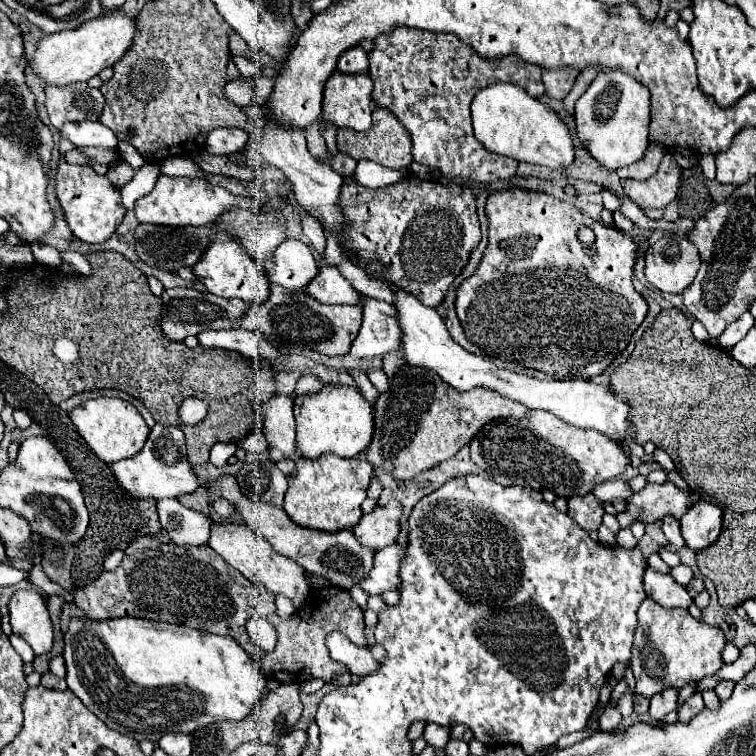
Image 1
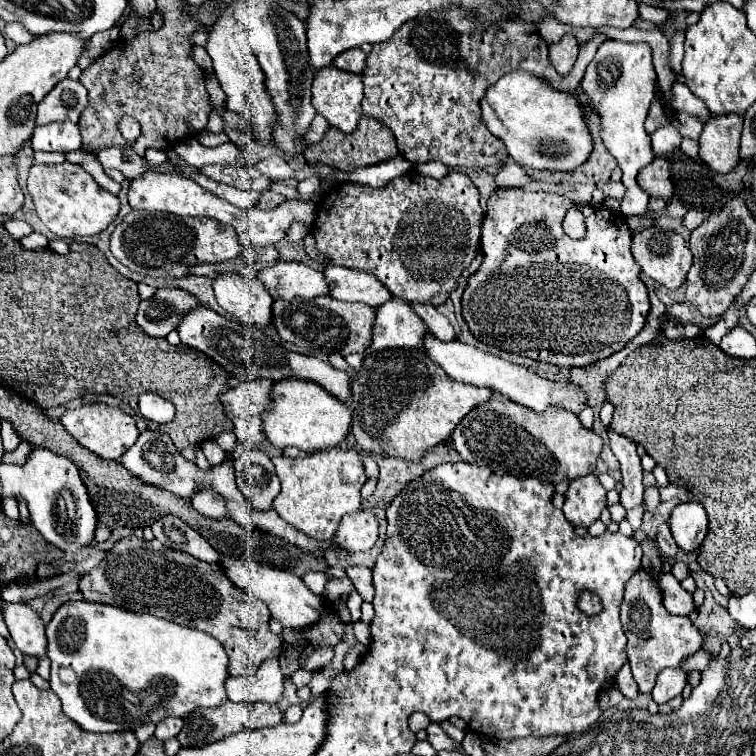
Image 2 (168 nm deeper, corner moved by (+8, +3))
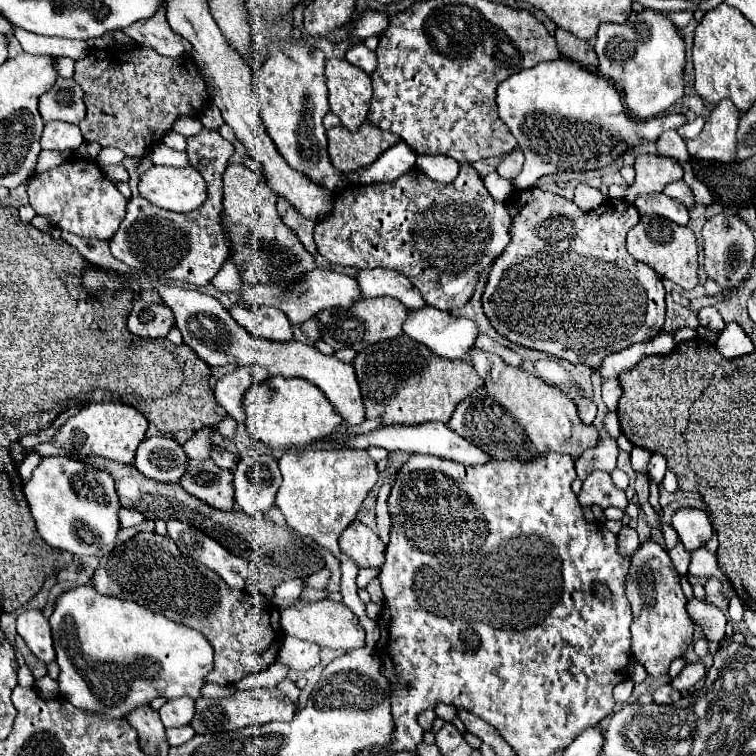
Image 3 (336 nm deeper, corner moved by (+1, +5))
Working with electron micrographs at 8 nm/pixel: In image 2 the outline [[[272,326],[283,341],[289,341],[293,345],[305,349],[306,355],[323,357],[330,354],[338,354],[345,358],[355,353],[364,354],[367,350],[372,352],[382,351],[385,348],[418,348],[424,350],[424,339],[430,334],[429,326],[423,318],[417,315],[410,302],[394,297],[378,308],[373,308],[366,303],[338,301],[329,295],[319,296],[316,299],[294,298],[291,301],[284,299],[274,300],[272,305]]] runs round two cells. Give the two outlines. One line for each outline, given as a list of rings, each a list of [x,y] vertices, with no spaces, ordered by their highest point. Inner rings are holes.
[[[329,295],[291,301],[277,299],[272,305],[272,326],[280,339],[305,349],[306,355],[314,357],[323,357],[323,353],[328,356],[338,354],[343,358],[355,353],[364,354],[371,344],[375,319],[376,308],[359,301],[338,301]]]
[[[394,297],[376,308],[372,340],[368,350],[385,348],[418,348],[424,350],[429,326],[417,315],[410,302]]]

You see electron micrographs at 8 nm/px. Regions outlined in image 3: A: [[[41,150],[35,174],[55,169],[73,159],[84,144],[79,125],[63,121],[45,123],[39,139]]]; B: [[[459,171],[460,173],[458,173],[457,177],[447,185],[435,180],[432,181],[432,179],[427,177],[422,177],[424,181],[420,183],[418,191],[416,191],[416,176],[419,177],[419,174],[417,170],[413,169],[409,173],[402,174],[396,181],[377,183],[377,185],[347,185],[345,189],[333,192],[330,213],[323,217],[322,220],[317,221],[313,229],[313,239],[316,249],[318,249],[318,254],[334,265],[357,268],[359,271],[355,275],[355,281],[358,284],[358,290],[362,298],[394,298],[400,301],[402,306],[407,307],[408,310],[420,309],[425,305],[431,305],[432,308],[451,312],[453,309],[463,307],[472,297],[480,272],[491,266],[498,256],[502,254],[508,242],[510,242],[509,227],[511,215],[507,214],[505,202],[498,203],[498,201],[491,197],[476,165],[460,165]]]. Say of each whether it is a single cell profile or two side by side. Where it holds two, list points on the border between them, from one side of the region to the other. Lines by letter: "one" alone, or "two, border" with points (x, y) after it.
A: two, border (41, 150), (67, 149), (74, 153)
B: two, border (359, 270), (377, 266), (397, 270), (418, 291), (426, 304)

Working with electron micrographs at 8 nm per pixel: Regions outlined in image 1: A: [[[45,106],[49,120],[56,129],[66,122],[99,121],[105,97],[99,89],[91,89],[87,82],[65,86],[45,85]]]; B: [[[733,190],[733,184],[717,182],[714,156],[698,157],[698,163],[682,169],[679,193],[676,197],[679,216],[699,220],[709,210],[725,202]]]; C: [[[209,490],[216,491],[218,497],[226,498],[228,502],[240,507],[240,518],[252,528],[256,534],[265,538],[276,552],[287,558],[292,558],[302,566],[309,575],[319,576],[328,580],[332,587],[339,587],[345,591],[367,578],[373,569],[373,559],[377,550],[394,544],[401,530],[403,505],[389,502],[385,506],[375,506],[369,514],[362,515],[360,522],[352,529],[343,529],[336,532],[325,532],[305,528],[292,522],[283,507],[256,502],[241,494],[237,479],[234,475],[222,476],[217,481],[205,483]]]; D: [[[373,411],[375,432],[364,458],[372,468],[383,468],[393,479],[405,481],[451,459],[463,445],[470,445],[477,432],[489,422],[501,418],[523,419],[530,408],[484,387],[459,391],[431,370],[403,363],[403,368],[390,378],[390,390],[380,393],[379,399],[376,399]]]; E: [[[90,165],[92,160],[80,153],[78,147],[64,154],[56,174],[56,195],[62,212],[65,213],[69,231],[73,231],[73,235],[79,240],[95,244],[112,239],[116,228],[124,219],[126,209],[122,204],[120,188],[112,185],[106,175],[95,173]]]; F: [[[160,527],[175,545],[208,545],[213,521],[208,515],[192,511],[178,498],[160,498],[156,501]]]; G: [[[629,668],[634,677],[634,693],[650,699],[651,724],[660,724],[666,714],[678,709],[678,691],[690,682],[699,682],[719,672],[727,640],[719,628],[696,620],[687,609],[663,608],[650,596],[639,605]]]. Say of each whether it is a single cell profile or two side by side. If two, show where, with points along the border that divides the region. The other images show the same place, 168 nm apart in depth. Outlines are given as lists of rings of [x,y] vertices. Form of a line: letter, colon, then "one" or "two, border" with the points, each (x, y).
A: one
B: two, border (699, 163), (702, 172), (708, 178), (716, 179)
C: two, border (352, 529), (351, 532), (361, 544), (376, 550)
D: one
E: two, border (63, 159), (71, 163), (89, 165)
F: one
G: two, border (678, 690), (664, 688), (655, 693), (650, 699)

